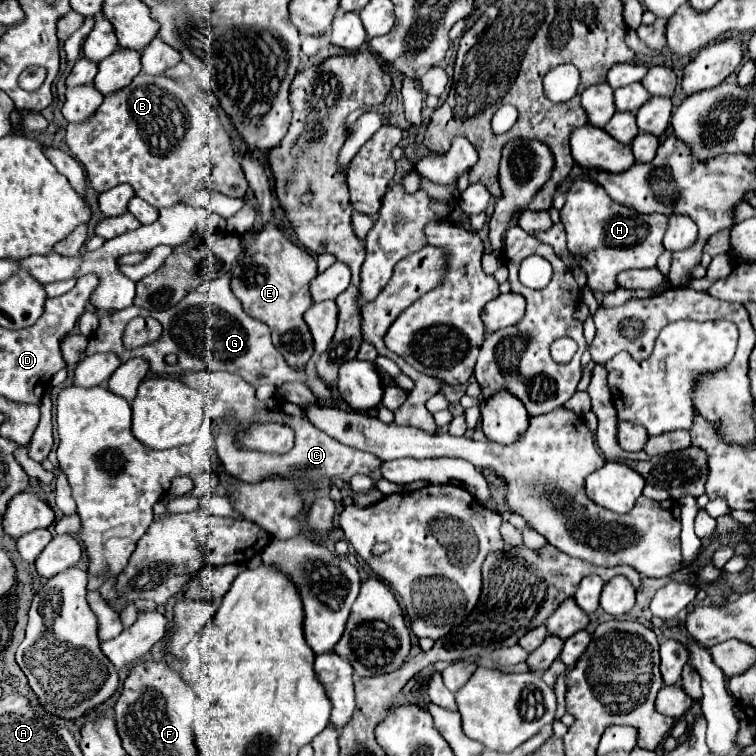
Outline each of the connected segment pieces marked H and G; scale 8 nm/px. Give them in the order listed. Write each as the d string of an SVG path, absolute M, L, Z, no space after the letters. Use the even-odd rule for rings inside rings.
M580 178L576 186L568 190L568 200L560 212L560 220L566 228L566 240L570 254L586 270L586 286L592 292L614 292L618 288L616 276L632 268L654 268L662 254L662 236L668 218L664 214L638 214L630 208L616 204L606 190L594 180Z
M230 274L222 278L214 278L198 286L194 292L190 292L180 304L168 310L144 310L138 306L124 308L114 314L100 316L100 326L94 332L94 336L88 342L86 354L94 352L114 352L122 362L130 360L132 356L144 356L150 362L150 372L158 376L178 376L184 372L200 372L200 370L226 370L232 374L238 374L242 380L252 384L254 388L262 384L270 386L284 386L292 382L306 384L316 398L320 400L336 400L338 394L334 388L328 388L324 380L320 380L316 374L310 378L306 368L288 368L286 360L276 352L276 348L270 342L270 330L258 320L252 320L242 310L238 298L230 290ZM136 316L150 316L156 318L162 324L162 336L152 342L144 344L140 348L128 350L122 344L122 332L126 324Z

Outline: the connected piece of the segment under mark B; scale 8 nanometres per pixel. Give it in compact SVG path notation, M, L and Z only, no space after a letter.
M140 72L140 76L136 76L136 80L128 84L128 88L106 96L104 104L100 104L92 120L86 120L84 124L68 124L66 144L70 146L72 154L82 162L88 180L96 192L106 192L126 182L134 188L138 198L146 200L154 208L178 204L198 188L216 190L232 198L244 198L248 192L240 160L234 154L230 138L218 122L208 98L198 96L196 102L182 84L166 76L148 76Z

